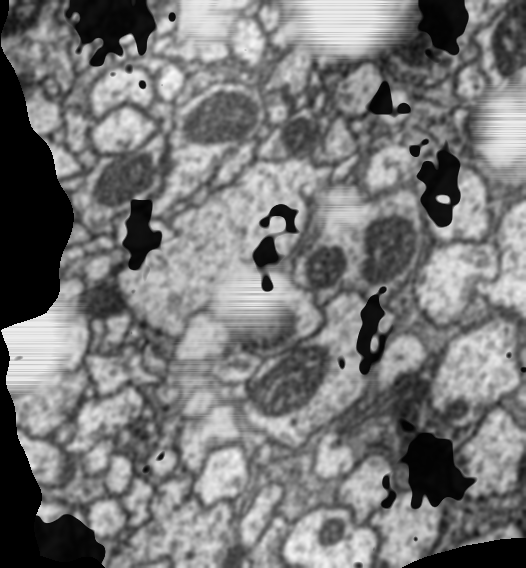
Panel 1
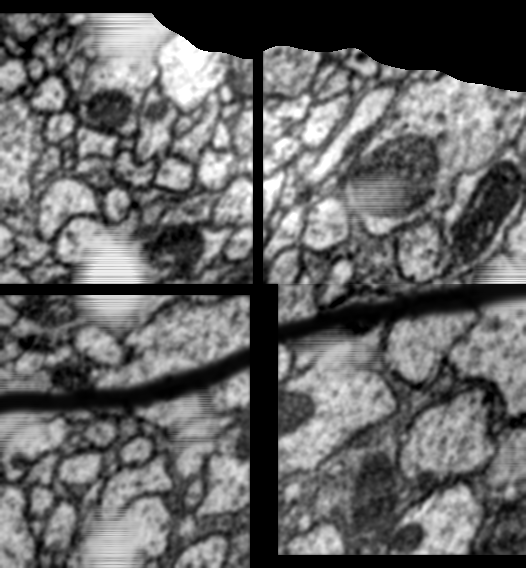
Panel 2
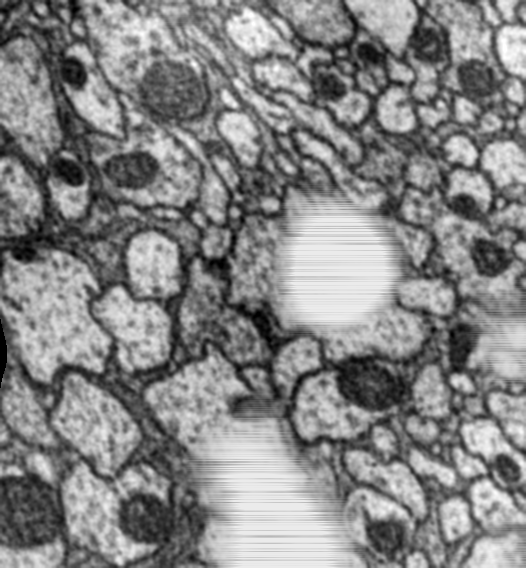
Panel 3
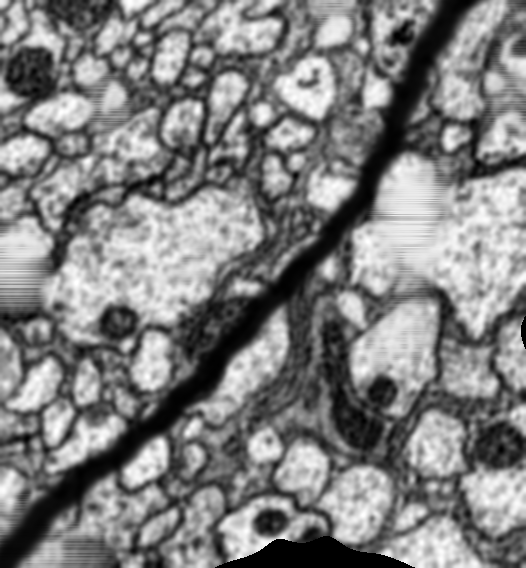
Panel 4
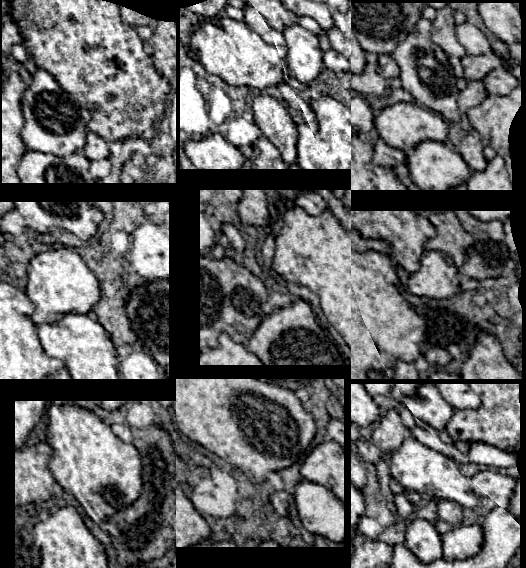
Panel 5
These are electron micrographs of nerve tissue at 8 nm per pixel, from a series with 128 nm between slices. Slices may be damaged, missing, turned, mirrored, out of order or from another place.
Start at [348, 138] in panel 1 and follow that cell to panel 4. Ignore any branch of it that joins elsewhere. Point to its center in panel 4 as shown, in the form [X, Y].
[275, 181]

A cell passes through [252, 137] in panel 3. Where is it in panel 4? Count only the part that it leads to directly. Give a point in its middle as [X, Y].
[292, 134]

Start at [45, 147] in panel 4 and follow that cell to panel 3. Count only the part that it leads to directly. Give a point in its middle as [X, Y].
[469, 191]

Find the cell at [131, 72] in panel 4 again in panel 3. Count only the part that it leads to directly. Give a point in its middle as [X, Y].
[394, 110]

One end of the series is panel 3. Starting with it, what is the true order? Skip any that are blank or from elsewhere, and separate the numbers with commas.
3, 2, 1, 5, 4

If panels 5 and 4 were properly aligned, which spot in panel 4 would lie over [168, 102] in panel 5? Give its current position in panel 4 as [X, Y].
[339, 61]

